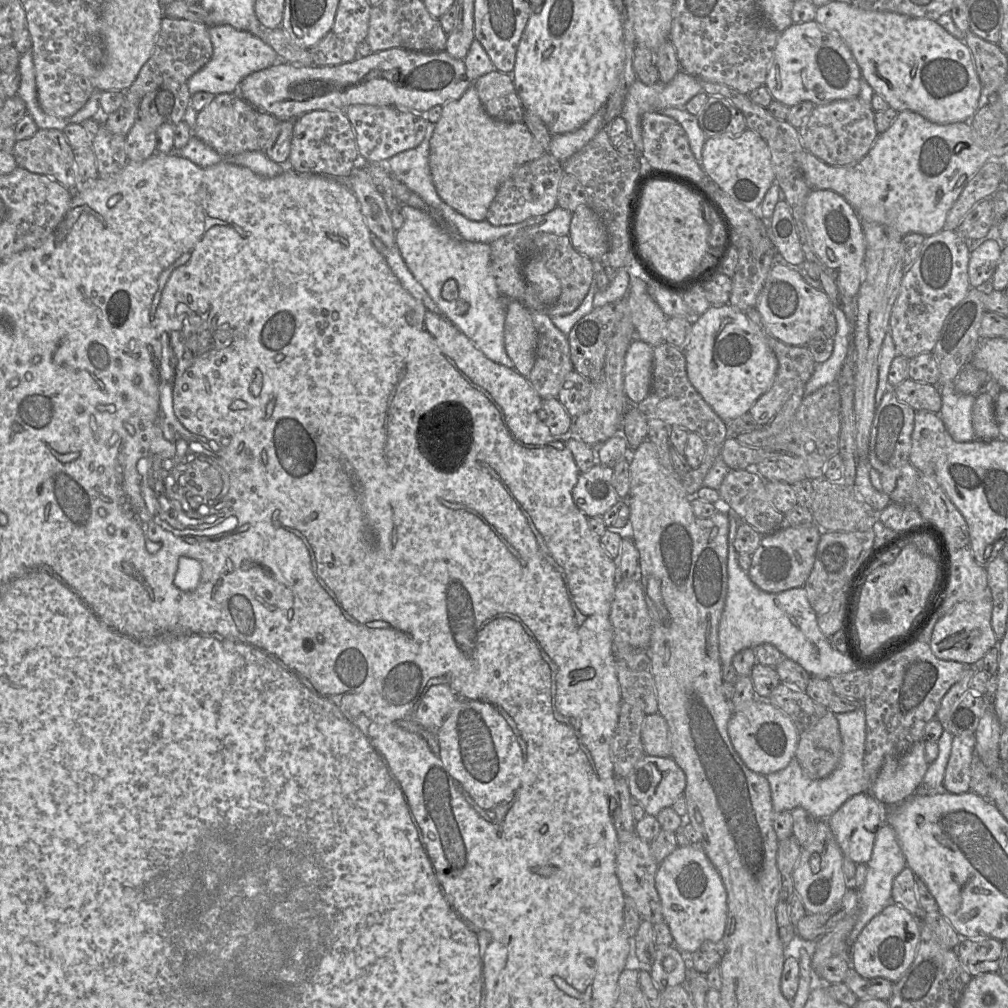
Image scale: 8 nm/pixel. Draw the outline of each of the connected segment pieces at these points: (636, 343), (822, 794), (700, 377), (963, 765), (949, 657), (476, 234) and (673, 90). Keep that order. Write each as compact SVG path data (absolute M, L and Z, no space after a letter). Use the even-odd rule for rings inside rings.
M635 338L626 352L624 388L631 404L637 405L649 393L653 371L653 348Z
M863 706L846 713L834 713L842 739L841 757L836 769L822 779L809 778L796 757L784 769L766 775L771 790L771 802L775 812L792 811L800 807L817 820L828 819L848 799L860 793L870 792L870 782L865 777L864 751L866 742L866 717Z
M729 304L711 306L692 323L690 338L683 353L689 381L724 422L731 422L747 413L758 398L771 388L778 369L777 358L761 332L750 322L745 312Z
M953 736L951 754L945 769L943 788L953 794L971 791L971 764L974 755L975 736Z
M987 588L982 600L961 602L936 622L929 642L931 651L941 660L980 665L987 652L999 642L991 626L991 615L992 596Z
M428 121L423 141L417 147L391 157L386 162L386 167L392 176L418 194L426 204L433 208L437 214L440 214L446 224L439 226L429 213L403 204L401 208L404 223L395 233L396 245L409 270L438 307L439 311L436 313L439 313L456 325L488 359L515 370L515 364L505 350L504 326L507 300L498 290L490 271L490 243L503 236L534 236L534 234L538 233L514 232L514 228L508 227L510 225L495 226L486 222L486 219L482 221L470 220L443 201L433 184L429 168L430 139L434 129L435 123ZM459 303L469 304L469 310L465 314L457 312Z
M680 70L667 84L658 81L654 85L648 86L636 79L627 92L620 114L625 119L629 135L635 143L636 155L643 156L642 117L645 113L658 112L667 107L684 107L692 97L702 91L698 79L683 70Z

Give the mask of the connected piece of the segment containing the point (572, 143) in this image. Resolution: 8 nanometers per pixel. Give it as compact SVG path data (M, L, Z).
M603 107L580 128L551 137L549 153L561 162L582 149L603 126Z

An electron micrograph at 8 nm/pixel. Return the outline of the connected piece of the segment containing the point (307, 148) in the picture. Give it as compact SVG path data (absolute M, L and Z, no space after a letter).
M314 110L294 120L291 150L286 167L297 172L350 177L360 165L353 127L343 110Z

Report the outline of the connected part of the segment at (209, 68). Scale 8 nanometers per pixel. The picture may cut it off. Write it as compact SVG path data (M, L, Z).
M230 25L208 27L213 54L210 61L187 81L189 92L199 91L212 95L238 92L240 82L248 75L276 64L280 58L275 50L259 37Z

